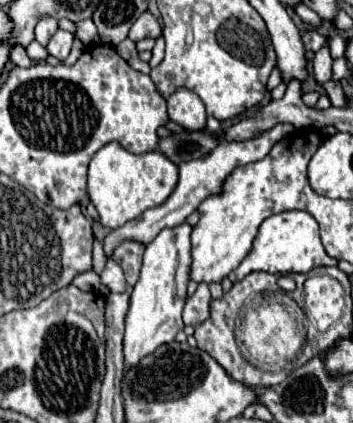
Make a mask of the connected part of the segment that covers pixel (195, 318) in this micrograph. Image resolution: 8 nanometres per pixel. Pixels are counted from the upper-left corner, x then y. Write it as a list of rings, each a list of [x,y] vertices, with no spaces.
[[[200,283],[196,293],[186,301],[186,307],[184,307],[184,323],[186,325],[198,325],[202,323],[208,315],[210,315],[210,289],[206,283]]]

